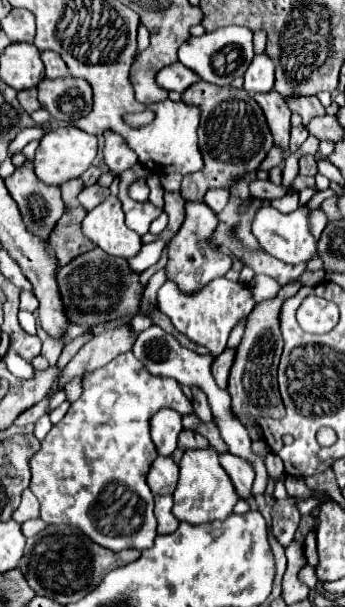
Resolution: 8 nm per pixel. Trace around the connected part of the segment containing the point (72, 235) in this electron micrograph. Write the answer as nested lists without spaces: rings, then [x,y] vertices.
[[[74,179],[74,181],[68,181],[68,183],[60,185],[62,199],[66,203],[66,213],[62,215],[62,219],[56,223],[56,227],[52,229],[52,233],[48,237],[50,247],[54,249],[60,267],[68,265],[74,257],[78,257],[78,255],[82,255],[82,253],[86,253],[86,251],[96,247],[80,231],[80,223],[88,213],[78,201],[78,193],[82,189],[84,189],[82,179]]]

